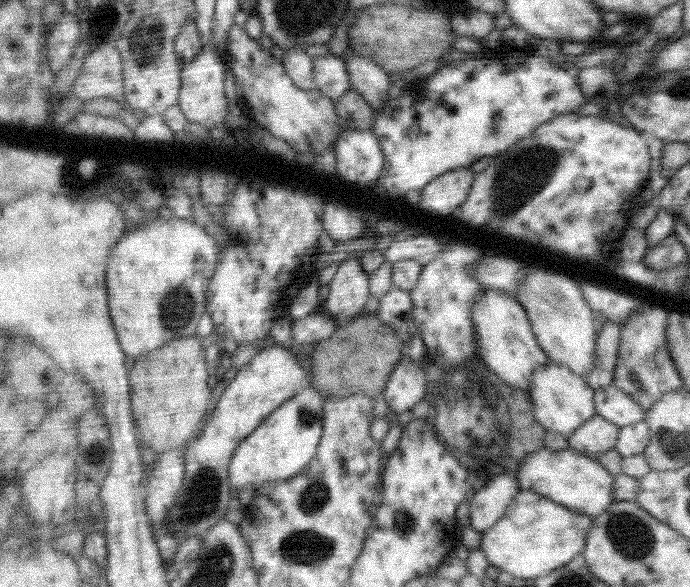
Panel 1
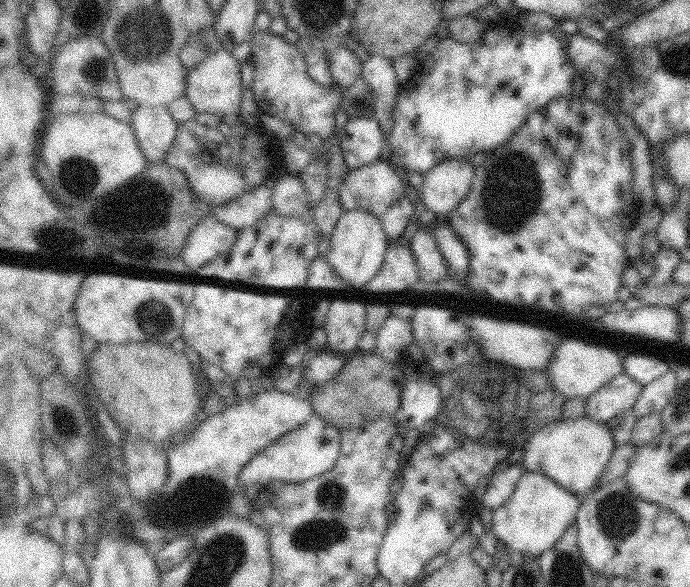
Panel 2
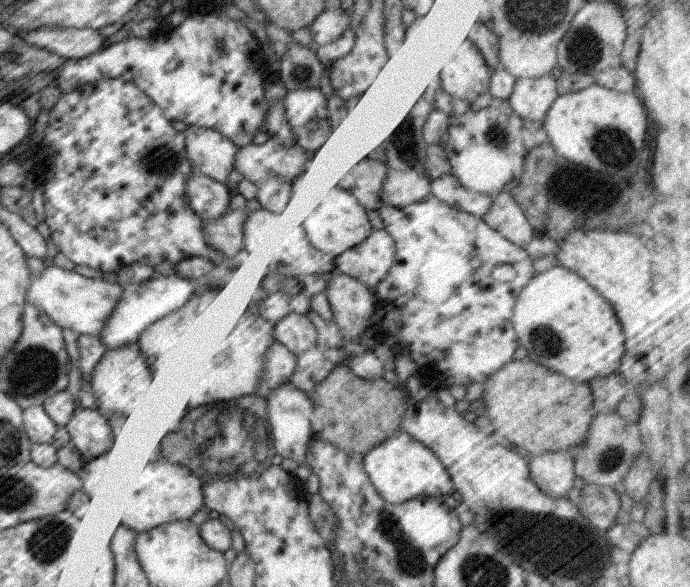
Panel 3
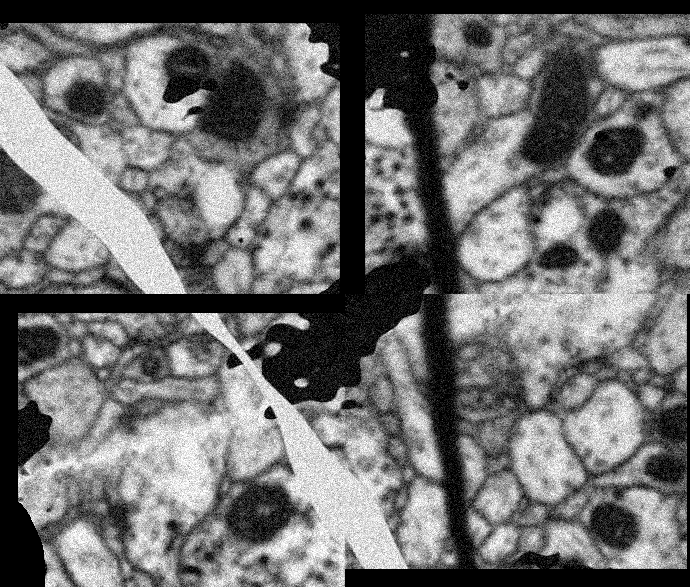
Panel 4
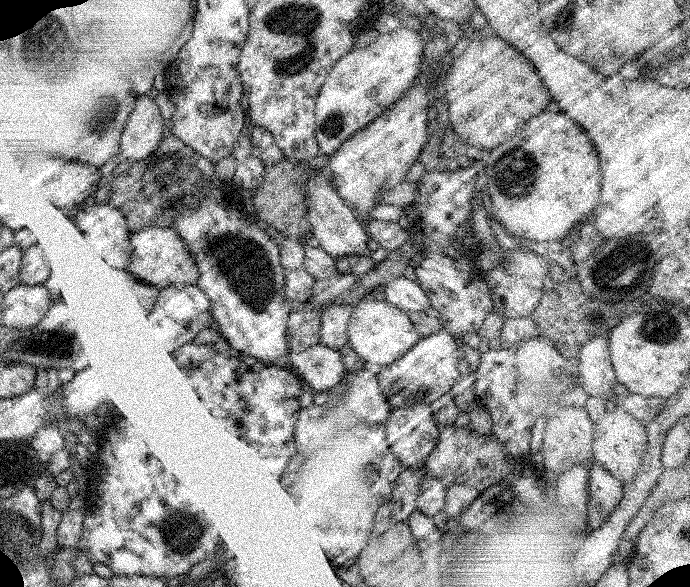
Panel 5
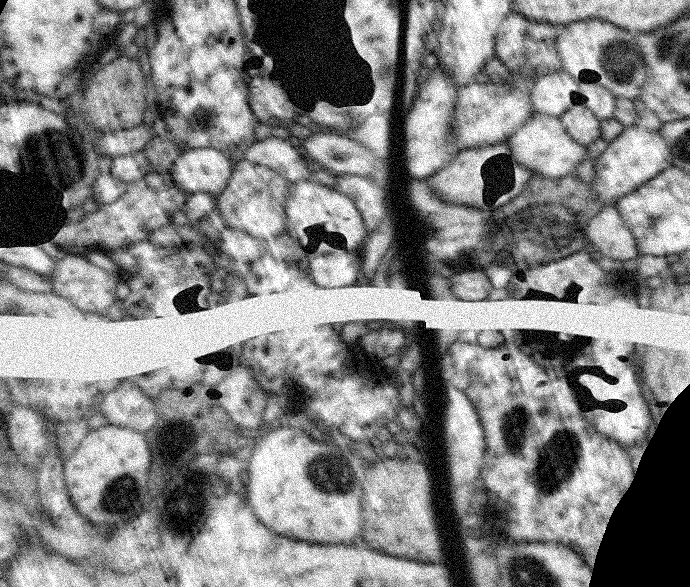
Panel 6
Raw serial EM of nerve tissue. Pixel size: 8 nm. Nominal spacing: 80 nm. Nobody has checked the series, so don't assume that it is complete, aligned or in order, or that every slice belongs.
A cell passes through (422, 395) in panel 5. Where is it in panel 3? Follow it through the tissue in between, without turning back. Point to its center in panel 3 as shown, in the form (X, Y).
(256, 163)

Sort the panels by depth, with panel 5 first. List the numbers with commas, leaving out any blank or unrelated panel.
5, 6, 1, 2, 4, 3

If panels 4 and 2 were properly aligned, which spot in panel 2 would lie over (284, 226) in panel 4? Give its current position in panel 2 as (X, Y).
(261, 245)

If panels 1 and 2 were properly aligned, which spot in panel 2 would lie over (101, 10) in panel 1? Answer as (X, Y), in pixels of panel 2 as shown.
(84, 7)

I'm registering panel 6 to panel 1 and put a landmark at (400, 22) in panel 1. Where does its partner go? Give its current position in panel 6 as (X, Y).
(100, 95)

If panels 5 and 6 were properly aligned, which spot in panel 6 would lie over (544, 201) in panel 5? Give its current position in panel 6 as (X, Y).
(289, 475)

